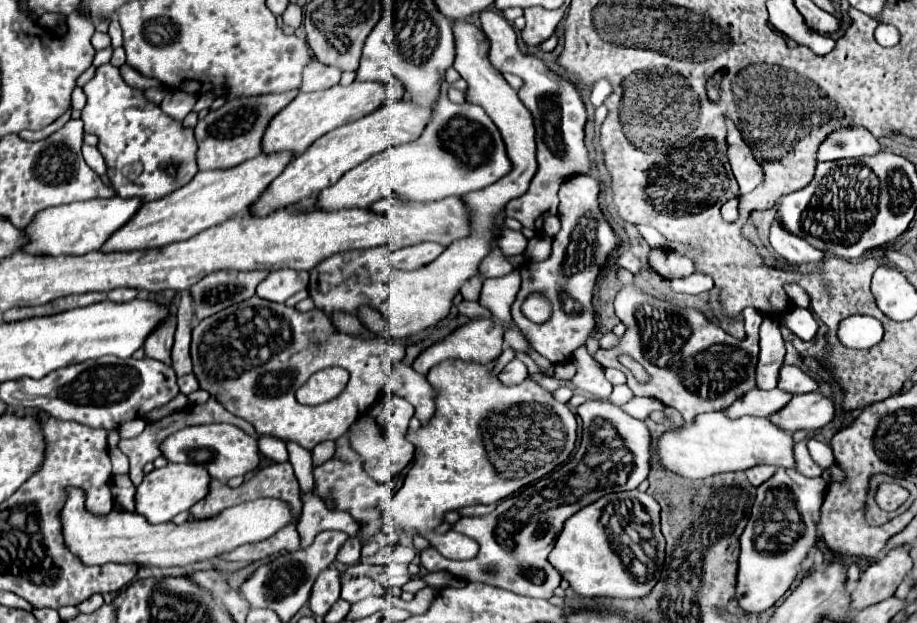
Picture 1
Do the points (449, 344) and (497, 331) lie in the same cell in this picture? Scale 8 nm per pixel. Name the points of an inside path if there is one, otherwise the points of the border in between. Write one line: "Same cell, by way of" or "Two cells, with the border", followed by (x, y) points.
Same cell, by way of (476, 331), (489, 338)

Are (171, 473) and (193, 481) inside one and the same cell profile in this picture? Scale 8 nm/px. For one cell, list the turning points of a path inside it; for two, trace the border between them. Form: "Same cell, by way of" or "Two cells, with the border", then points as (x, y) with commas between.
Same cell, by way of (182, 483)

